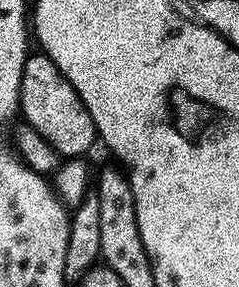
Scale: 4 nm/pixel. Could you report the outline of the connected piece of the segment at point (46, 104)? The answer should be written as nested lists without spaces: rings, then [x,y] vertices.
[[[45,54],[27,55],[24,62],[24,74],[20,78],[20,116],[25,123],[40,134],[55,150],[58,151],[59,157],[62,158],[82,158],[87,154],[86,151],[96,144],[96,129],[94,120],[88,114],[80,94],[64,78],[64,74]]]

